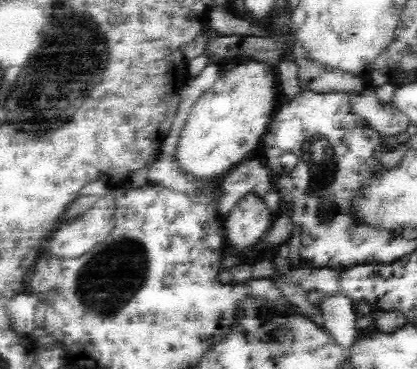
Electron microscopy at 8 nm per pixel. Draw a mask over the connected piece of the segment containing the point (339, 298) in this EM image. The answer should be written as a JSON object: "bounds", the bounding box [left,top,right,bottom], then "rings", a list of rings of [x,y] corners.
{"bounds":[320,294,357,347],"rings":[[[343,294],[330,295],[320,302],[326,330],[340,345],[349,347],[357,335],[354,301]]]}

